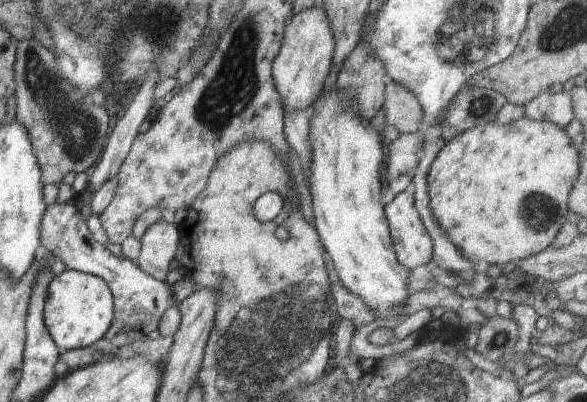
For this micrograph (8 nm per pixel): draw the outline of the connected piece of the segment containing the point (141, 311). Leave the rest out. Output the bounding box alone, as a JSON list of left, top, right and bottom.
[40,202,173,347]

